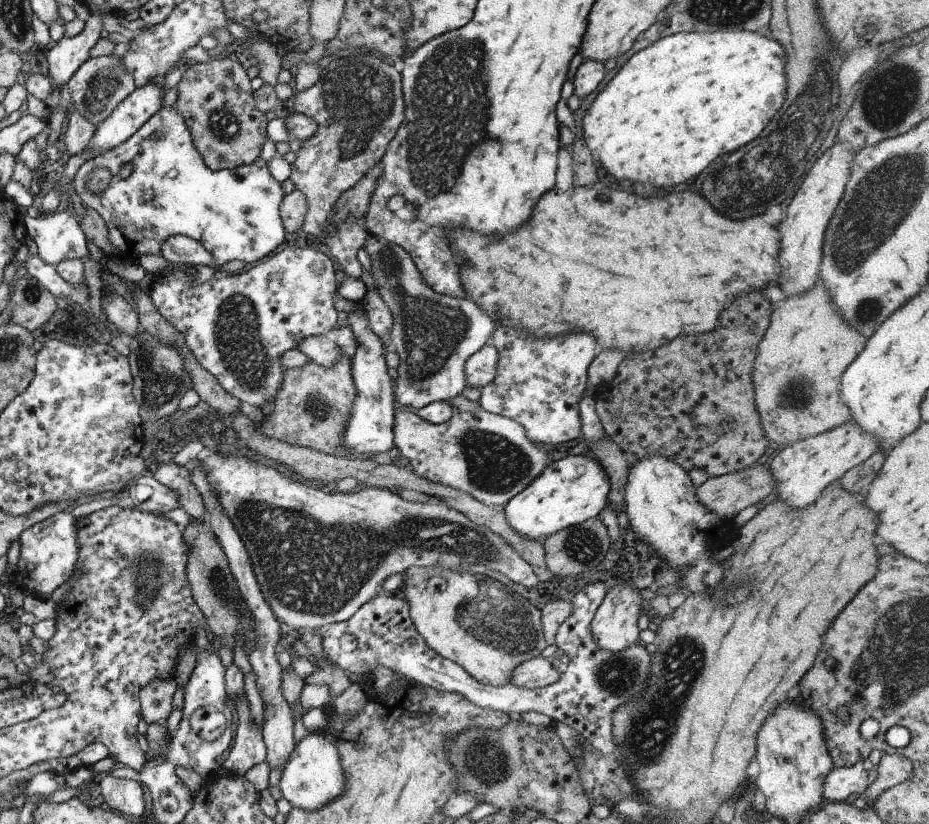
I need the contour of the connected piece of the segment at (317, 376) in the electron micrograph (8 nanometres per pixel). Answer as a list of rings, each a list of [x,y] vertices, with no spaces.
[[[342,348],[344,352],[337,358],[337,362],[331,368],[325,368],[309,361],[305,366],[297,368],[288,368],[283,371],[283,380],[281,386],[275,394],[273,400],[273,410],[271,414],[264,417],[260,423],[255,423],[255,432],[267,436],[267,438],[277,438],[281,442],[299,447],[307,447],[323,454],[346,458],[348,461],[355,460],[361,456],[357,452],[349,452],[341,448],[341,436],[345,432],[345,424],[349,420],[349,410],[355,398],[355,386],[353,386],[351,376],[350,351]]]

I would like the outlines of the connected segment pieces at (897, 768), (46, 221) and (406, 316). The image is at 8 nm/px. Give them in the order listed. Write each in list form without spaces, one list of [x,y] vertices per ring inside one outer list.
[[[883,754],[876,764],[875,780],[867,786],[863,797],[871,806],[887,788],[904,782],[911,776],[911,761],[903,754]]]
[[[60,207],[45,215],[32,211],[24,216],[22,222],[27,236],[37,246],[36,257],[45,264],[80,260],[88,255],[85,244],[88,236],[79,228],[73,209]]]
[[[368,234],[363,250],[370,259],[369,272],[371,272],[373,284],[377,288],[381,300],[389,309],[393,321],[388,343],[400,358],[399,364],[396,366],[398,376],[392,380],[395,407],[410,408],[416,411],[431,402],[448,401],[455,398],[465,385],[465,360],[487,342],[489,334],[498,324],[493,324],[493,318],[489,318],[479,306],[475,306],[467,298],[459,300],[451,295],[435,294],[429,286],[425,286],[421,282],[421,276],[411,260],[411,256],[403,248],[399,248],[379,236]]]

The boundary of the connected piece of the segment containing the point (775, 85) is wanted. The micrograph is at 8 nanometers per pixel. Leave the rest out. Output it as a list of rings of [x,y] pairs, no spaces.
[[[715,30],[715,32],[680,32],[679,34],[673,34],[673,36],[666,36],[633,54],[603,84],[603,90],[595,96],[595,100],[591,102],[591,106],[587,108],[587,112],[585,112],[585,116],[581,120],[579,139],[589,152],[595,151],[601,168],[605,169],[616,180],[631,180],[631,182],[641,182],[641,184],[653,184],[653,186],[659,186],[659,188],[681,184],[681,182],[701,174],[717,156],[733,152],[733,150],[745,146],[745,144],[761,134],[763,127],[771,120],[773,114],[779,110],[779,106],[783,104],[785,96],[784,68],[785,52],[783,52],[783,48],[775,42],[775,39],[767,39],[758,32]]]

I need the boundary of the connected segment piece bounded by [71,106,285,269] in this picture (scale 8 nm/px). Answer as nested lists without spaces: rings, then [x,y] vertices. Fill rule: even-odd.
[[[175,106],[161,107],[125,142],[121,142],[119,146],[115,146],[113,150],[105,154],[99,154],[83,162],[77,169],[71,184],[85,207],[95,210],[107,228],[113,228],[126,237],[123,238],[121,255],[117,254],[117,248],[115,248],[117,238],[109,240],[113,250],[109,255],[105,254],[106,261],[117,258],[121,264],[138,264],[137,260],[141,255],[159,254],[163,242],[169,236],[183,235],[200,242],[203,248],[213,256],[218,269],[221,269],[229,260],[239,260],[248,265],[261,260],[283,242],[285,230],[279,216],[279,204],[284,194],[280,183],[269,174],[267,163],[259,157],[253,164],[238,166],[232,170],[212,171],[207,168]],[[155,130],[159,130],[157,140],[151,138]],[[125,164],[131,165],[131,173],[127,178],[121,178],[119,171]],[[95,168],[105,168],[111,174],[107,186],[97,194],[89,192],[89,188],[85,186],[85,177]]]

